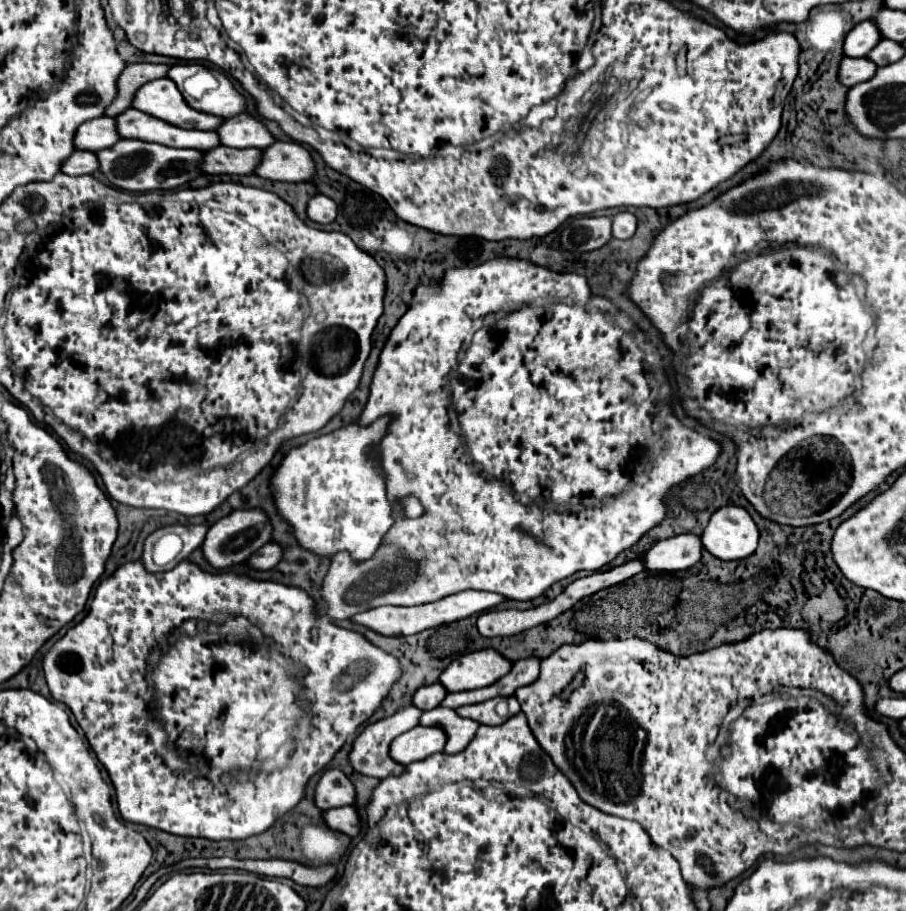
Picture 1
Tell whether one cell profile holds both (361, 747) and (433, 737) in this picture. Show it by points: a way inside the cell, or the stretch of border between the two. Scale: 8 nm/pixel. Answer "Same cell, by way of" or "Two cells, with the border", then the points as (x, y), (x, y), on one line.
Two cells, with the border (405, 767), (399, 762), (392, 760), (392, 757), (389, 755), (389, 749), (394, 738), (419, 725)

